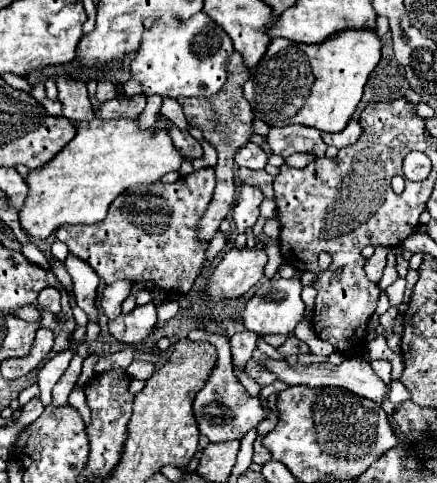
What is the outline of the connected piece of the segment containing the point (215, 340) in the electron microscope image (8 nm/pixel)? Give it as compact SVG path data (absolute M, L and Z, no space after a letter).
M202 328L190 330L187 337L192 341L206 340L216 346L216 350L218 350L218 370L214 370L214 374L208 378L206 386L194 398L194 406L198 406L196 420L198 420L200 434L208 436L210 442L240 440L250 428L258 426L258 422L262 418L266 418L266 410L260 406L260 398L248 396L244 386L236 380L236 376L232 372L232 354L230 354L228 338L214 334L214 332L206 332Z

